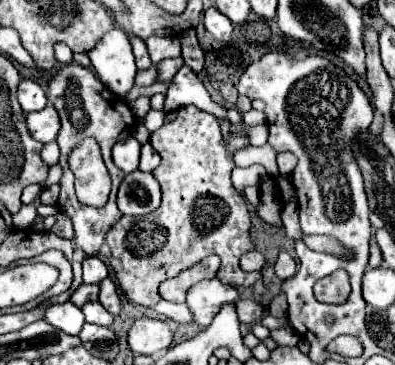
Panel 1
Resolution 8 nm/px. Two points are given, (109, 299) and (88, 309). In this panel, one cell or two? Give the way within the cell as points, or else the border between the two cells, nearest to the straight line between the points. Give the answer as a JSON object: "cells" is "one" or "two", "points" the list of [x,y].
{"cells":"two","points":[[98,301],[100,301],[100,304],[102,304],[102,306],[104,306],[104,308],[108,312],[110,312],[110,314],[113,314],[113,317]]}

